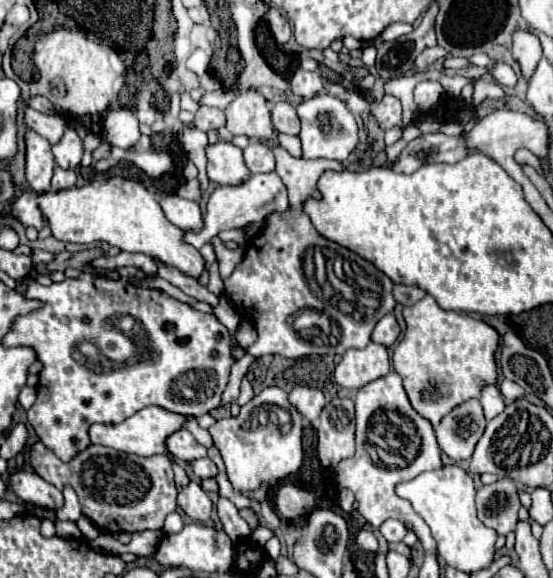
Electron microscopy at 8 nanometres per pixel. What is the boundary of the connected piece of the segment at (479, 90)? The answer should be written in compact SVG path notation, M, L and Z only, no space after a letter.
M478 79L474 83L474 95L472 95L472 105L478 107L486 99L502 99L504 91L496 83L488 83L486 79Z

